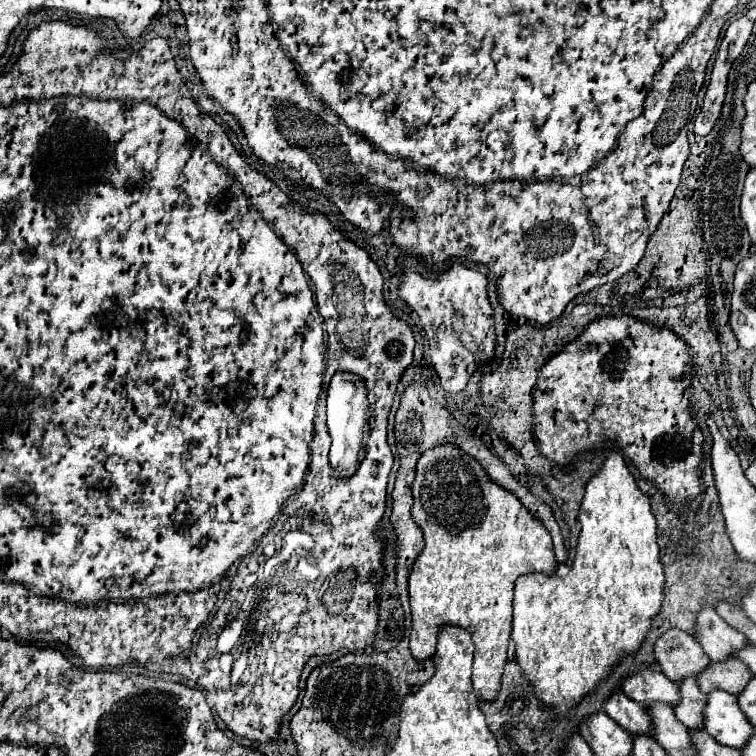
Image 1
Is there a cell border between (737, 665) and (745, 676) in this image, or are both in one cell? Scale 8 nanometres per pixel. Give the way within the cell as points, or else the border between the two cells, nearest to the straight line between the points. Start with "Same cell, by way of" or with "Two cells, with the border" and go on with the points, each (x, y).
Same cell, by way of (742, 671)

